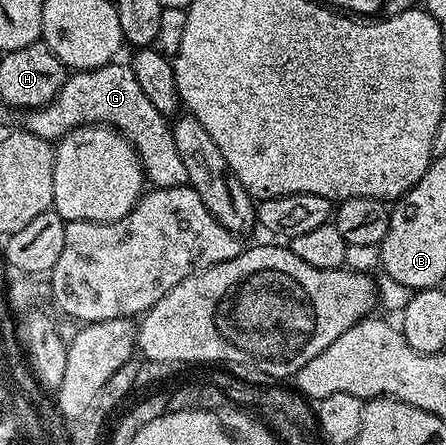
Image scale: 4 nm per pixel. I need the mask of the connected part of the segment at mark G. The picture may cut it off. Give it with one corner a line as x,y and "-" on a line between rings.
112,61
97,69
68,74
51,103
22,112
22,130
48,141
58,141
78,127
110,125
135,148
143,164
146,182
152,188
184,186
187,183
185,161
181,161
177,153
168,116
157,113
157,108
149,102
149,97
145,97
141,85
137,85
133,69
126,62
119,62

